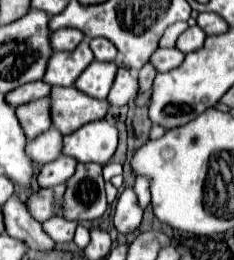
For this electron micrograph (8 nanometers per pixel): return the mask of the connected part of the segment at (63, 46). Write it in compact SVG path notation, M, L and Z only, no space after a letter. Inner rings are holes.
M64 27L52 33L52 45L56 51L66 51L66 49L76 49L78 43L84 39L84 33L80 29Z

